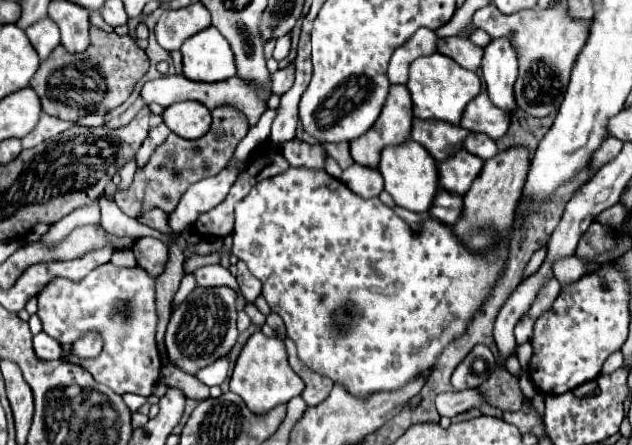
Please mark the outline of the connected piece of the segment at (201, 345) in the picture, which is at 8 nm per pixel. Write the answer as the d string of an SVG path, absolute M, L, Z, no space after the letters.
M195 288L185 302L171 312L171 320L165 332L165 346L171 364L187 374L197 374L217 358L229 354L237 340L237 292L223 288Z

